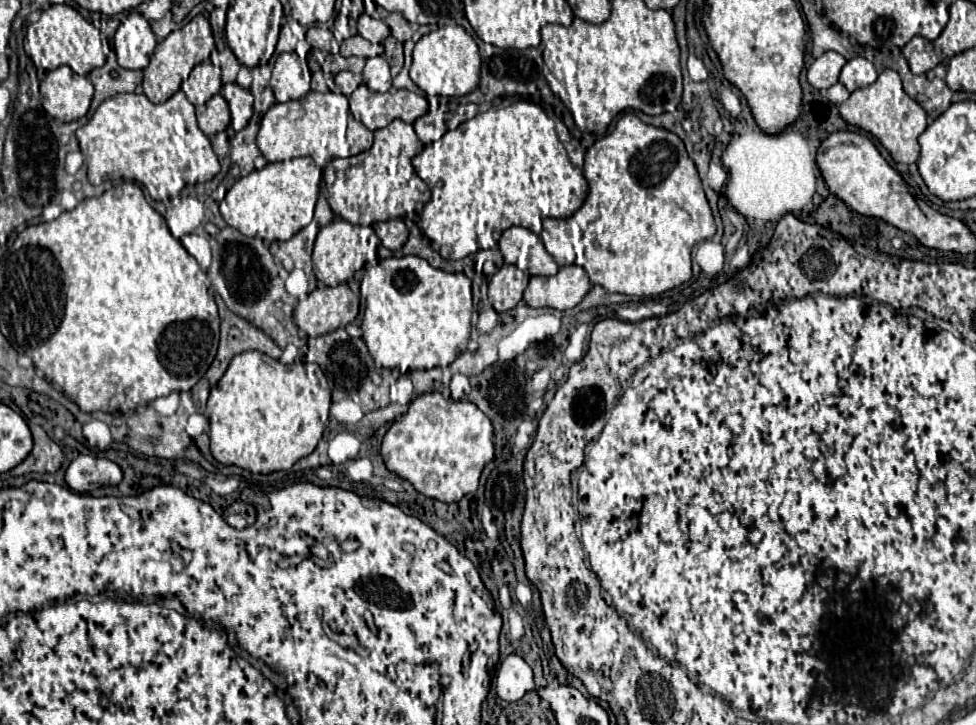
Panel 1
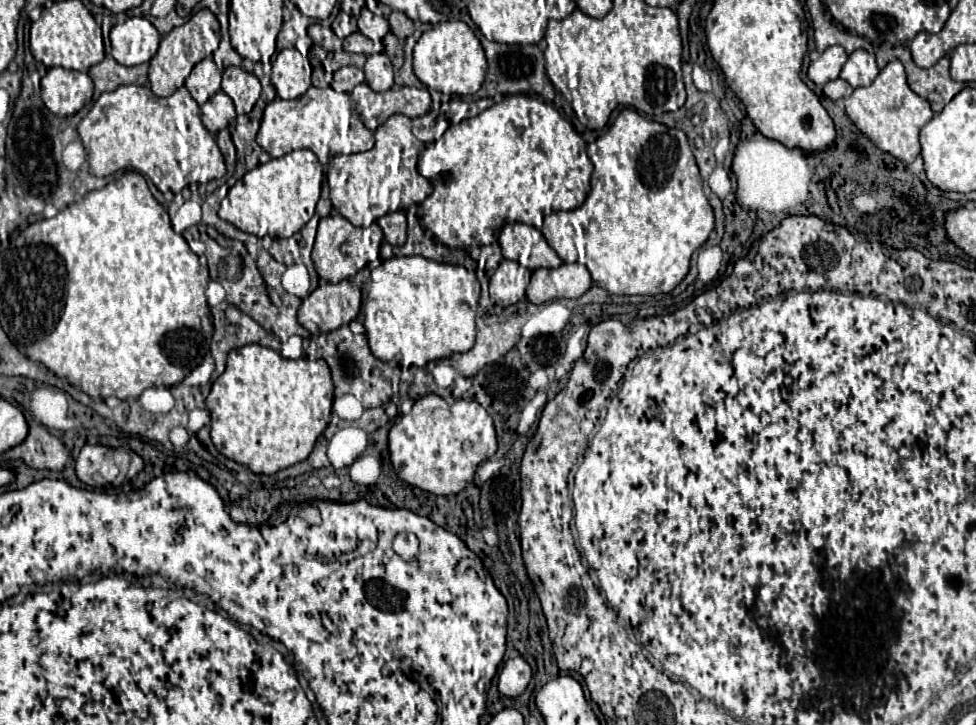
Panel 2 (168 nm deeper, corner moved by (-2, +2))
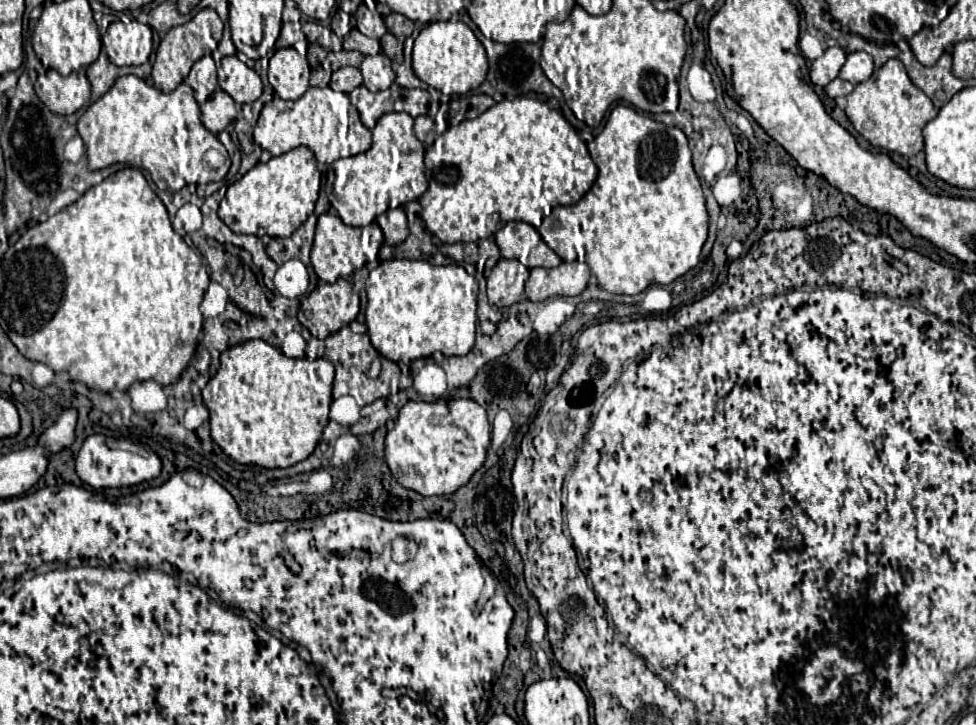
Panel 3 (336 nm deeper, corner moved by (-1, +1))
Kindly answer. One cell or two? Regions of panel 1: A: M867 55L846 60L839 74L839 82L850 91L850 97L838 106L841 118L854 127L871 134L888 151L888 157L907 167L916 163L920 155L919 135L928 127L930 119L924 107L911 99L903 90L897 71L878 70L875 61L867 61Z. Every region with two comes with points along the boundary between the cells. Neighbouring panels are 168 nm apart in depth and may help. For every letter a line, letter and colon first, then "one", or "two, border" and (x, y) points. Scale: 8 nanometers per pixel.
A: two, border (879, 71), (872, 83), (856, 88), (850, 93)

